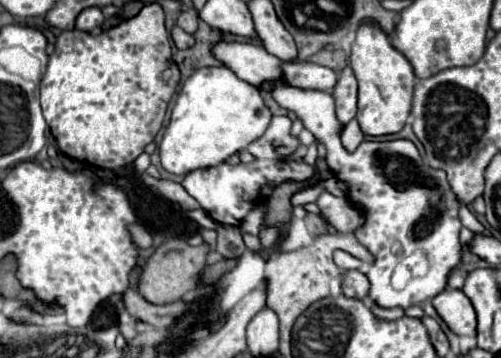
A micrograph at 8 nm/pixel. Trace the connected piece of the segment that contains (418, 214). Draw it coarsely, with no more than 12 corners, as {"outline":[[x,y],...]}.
{"outline":[[217,43],[325,145],[365,213],[369,297],[407,309],[463,255],[459,199],[409,139],[341,143],[333,97],[263,47]]}

